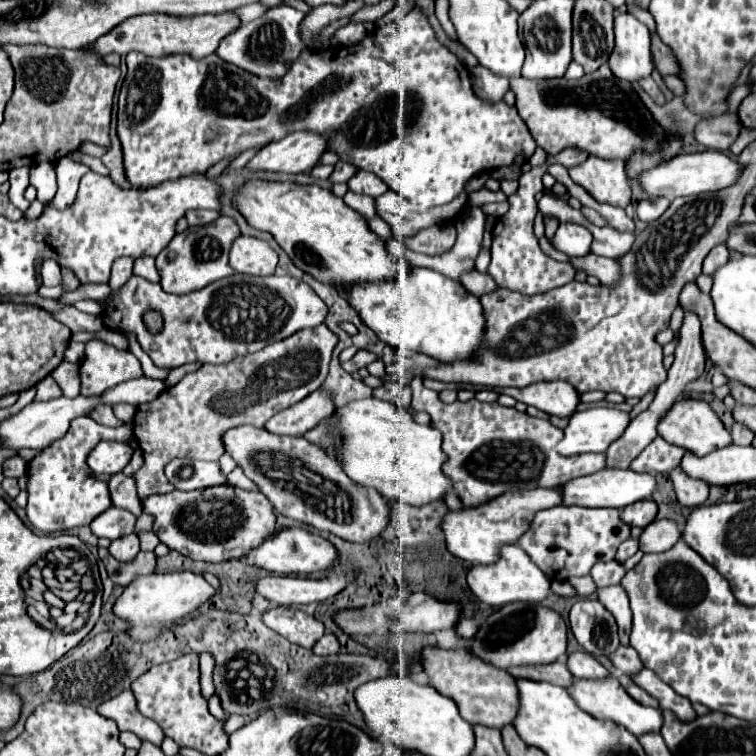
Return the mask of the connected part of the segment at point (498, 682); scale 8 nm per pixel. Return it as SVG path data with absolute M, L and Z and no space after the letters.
M425 648L423 666L429 674L429 684L435 686L443 696L455 700L461 716L469 724L481 724L489 728L505 728L515 722L519 712L519 690L517 680L499 668L489 668L483 660L475 660L467 648L463 650L443 650L443 648Z

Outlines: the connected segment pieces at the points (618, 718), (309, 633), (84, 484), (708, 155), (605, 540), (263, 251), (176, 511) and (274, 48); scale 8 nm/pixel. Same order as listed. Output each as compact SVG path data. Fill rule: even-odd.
M609 676L607 680L601 680L601 682L599 680L575 680L575 688L571 688L569 694L577 702L577 706L581 710L585 710L587 714L591 714L591 716L595 716L599 720L611 720L611 722L627 728L635 736L661 732L661 728L663 728L661 710L655 710L655 708L649 708L649 706L641 706L639 702L631 700L631 696L627 696L627 692L623 692L623 686L613 676Z
M285 606L269 608L263 614L263 624L303 648L311 648L325 634L325 628L319 620L305 614L303 610Z
M89 416L75 418L63 438L55 440L51 446L47 446L41 454L37 454L29 462L29 470L27 470L29 502L25 508L29 522L37 530L45 534L53 534L53 532L63 532L63 528L75 528L75 526L89 524L95 516L111 508L111 496L109 496L107 482L97 480L91 474L87 466L87 456L101 440L127 442L129 434L131 434L131 426L127 424L119 428L107 428L107 426L97 424Z
M705 150L705 152L695 152L695 154L677 154L657 164L655 168L639 172L637 182L643 188L643 192L647 192L649 196L665 196L673 200L679 196L691 196L691 194L715 192L719 188L727 188L735 182L735 176L739 176L739 164L735 160L731 160L723 152Z
M555 506L535 514L531 528L519 540L519 546L531 560L549 576L549 580L567 580L571 576L585 576L597 562L609 562L615 548L629 538L629 526L619 520L615 508L581 508Z
M239 236L231 244L229 264L235 272L253 274L253 276L269 276L277 266L275 250L261 238Z
M229 484L193 492L173 490L163 496L149 496L143 500L143 512L155 516L153 532L163 544L191 560L205 562L241 560L249 550L261 546L277 530L273 506L259 490L251 492Z
M287 4L267 8L267 12L257 20L239 26L235 32L231 32L231 36L225 36L217 48L217 54L223 60L257 76L283 76L283 72L287 72L287 62L291 64L291 60L299 56L299 50L303 50L303 42L299 38L299 22L303 16L303 12Z

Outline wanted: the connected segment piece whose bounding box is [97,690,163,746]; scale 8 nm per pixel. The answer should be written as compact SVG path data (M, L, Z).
M123 690L115 698L105 700L97 706L97 712L117 724L119 730L127 730L137 734L141 740L149 740L153 744L161 744L163 730L149 718L141 716L135 708L135 696L131 690Z

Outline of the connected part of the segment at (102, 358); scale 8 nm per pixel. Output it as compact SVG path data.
M97 338L87 342L79 372L83 396L95 396L125 380L143 376L139 360L129 350L119 350Z

